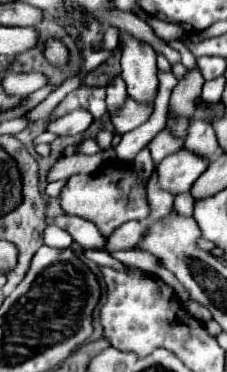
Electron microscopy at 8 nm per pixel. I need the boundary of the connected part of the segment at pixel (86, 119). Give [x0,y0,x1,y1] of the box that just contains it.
[48,110,92,134]

